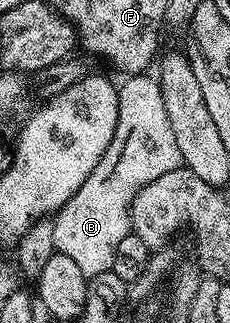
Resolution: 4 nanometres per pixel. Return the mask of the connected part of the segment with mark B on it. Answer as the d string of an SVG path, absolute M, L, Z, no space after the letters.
M130 75L123 81L126 82L117 86L118 122L112 143L108 143L92 175L84 179L84 187L80 187L80 191L76 191L76 195L72 195L72 199L68 199L68 203L64 203L64 207L53 218L55 250L74 260L76 267L80 267L80 271L88 279L109 270L120 239L124 239L132 231L130 205L134 201L135 193L152 183L152 179L182 165L182 156L168 123L168 111L164 111L164 99L157 80L150 75Z

